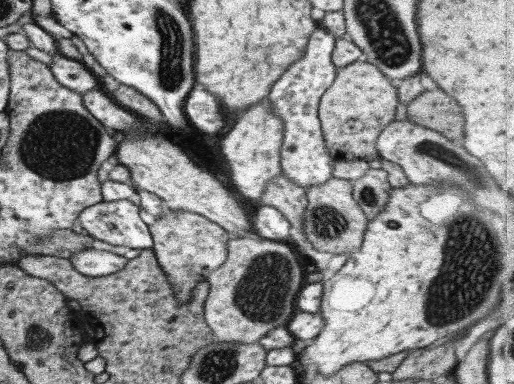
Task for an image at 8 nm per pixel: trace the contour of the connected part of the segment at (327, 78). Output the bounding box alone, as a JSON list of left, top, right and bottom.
[267,27,339,188]

